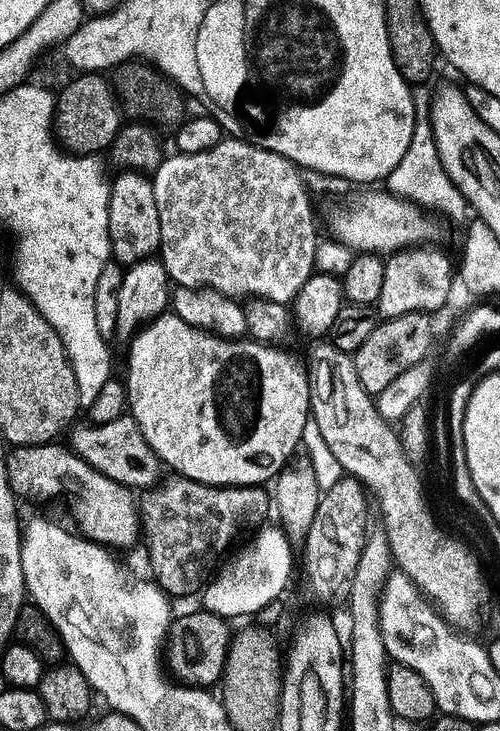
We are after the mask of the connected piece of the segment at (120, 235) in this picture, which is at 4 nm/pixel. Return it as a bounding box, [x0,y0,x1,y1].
[110,171,162,266]

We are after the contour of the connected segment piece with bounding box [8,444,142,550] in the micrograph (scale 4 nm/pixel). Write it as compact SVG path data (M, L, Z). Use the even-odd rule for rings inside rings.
M51 444L15 449L9 457L8 480L21 499L68 502L68 512L76 519L75 527L85 540L93 540L109 550L132 548L141 543L140 509L133 489L121 488L67 447Z

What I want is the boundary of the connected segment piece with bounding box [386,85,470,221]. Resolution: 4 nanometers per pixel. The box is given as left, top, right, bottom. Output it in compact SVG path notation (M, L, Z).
M415 85L412 88L412 97L416 106L414 142L410 142L410 150L406 150L406 158L402 158L402 162L398 162L398 170L394 170L394 174L388 176L386 188L399 199L416 204L418 208L428 214L435 214L437 217L445 216L448 220L465 219L464 221L467 221L470 209L466 198L462 194L462 190L458 190L458 186L450 180L450 174L446 174L446 166L442 166L442 158L436 145L434 126L432 125L434 92L433 89L430 89L429 85Z

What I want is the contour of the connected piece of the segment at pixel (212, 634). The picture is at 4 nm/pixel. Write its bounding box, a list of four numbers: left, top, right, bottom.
[166,610,234,690]

